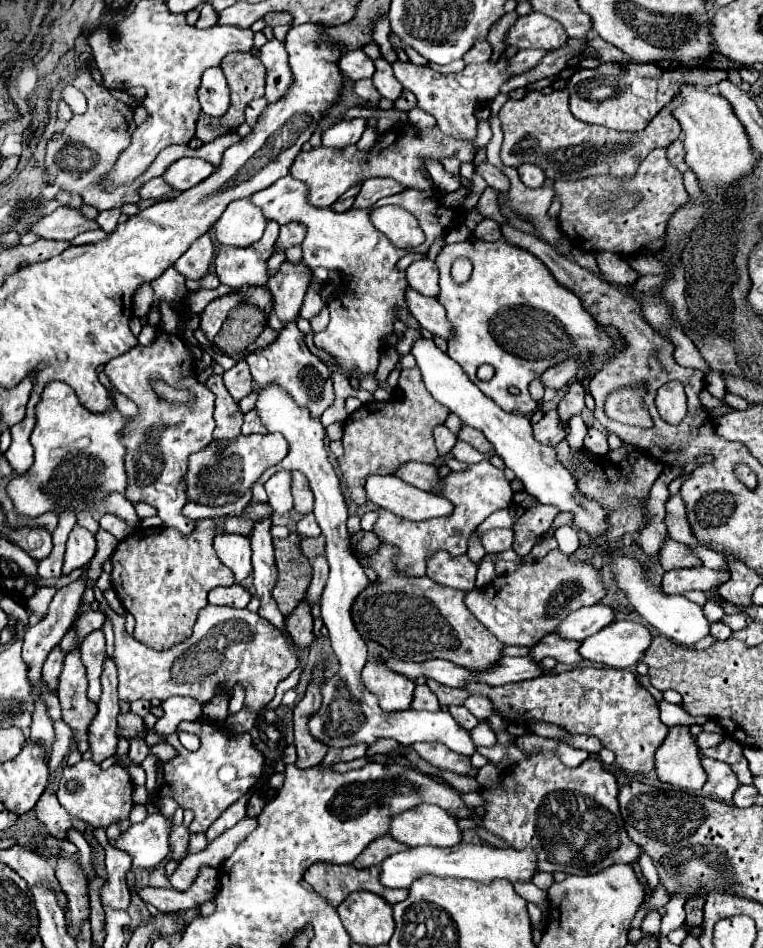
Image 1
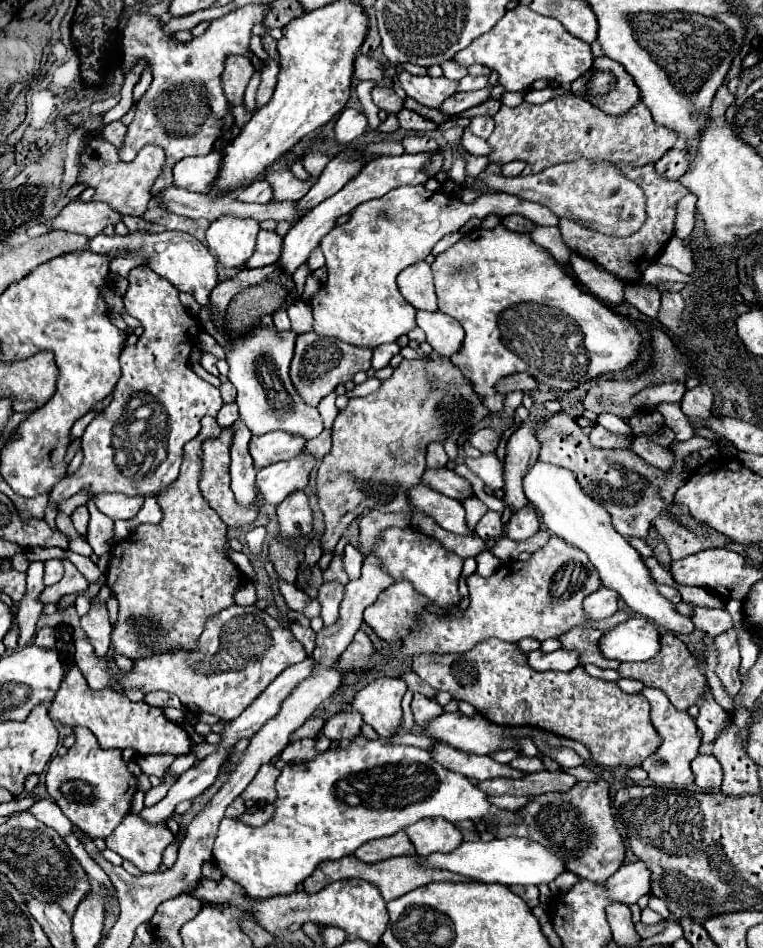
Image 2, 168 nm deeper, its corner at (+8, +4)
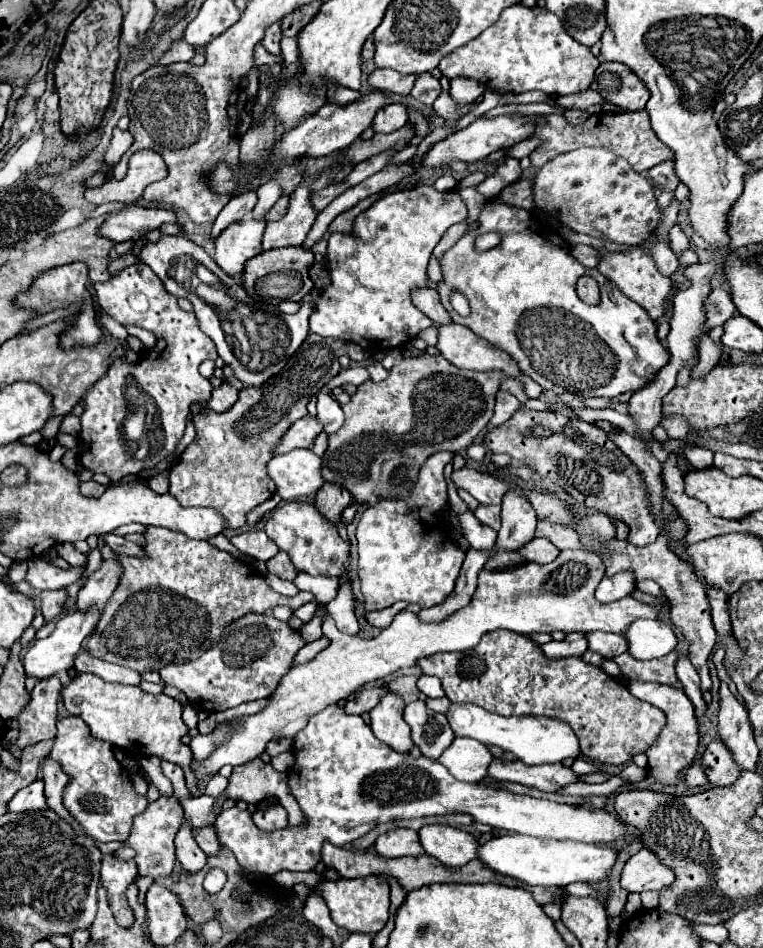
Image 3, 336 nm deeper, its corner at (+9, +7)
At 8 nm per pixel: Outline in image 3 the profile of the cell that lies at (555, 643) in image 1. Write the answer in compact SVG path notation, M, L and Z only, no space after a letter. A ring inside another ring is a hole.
M591 631L591 633L587 633L587 641L589 641L589 649L591 651L595 651L601 657L607 657L607 659L613 659L615 655L621 655L621 653L627 651L625 635Z

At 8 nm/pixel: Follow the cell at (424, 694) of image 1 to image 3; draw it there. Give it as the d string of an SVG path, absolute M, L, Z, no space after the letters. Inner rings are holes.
M413 701L405 707L405 721L411 727L411 739L429 759L437 759L455 739L447 717L427 709L425 701Z

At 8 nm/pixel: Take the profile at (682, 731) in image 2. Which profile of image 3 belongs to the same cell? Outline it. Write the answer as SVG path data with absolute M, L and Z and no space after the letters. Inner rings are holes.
M629 681L627 687L637 699L649 701L651 705L659 707L667 715L665 727L657 735L655 743L647 749L647 757L649 757L649 767L651 767L651 777L653 779L657 779L659 783L665 783L665 785L677 785L681 771L685 771L691 765L691 761L695 759L695 753L697 753L697 745L699 745L695 709L689 703L689 697L679 687L649 683L649 681Z

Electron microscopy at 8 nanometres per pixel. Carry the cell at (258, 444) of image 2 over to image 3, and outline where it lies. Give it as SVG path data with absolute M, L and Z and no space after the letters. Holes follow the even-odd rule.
M305 415L295 425L289 427L289 431L283 435L277 453L287 453L297 447L311 447L315 443L315 437L323 431L323 425L315 415Z

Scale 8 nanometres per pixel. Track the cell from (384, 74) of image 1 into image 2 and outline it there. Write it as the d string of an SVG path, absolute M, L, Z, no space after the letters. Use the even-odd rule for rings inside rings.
M382 86L382 88L374 88L372 90L372 98L376 102L376 106L384 112L400 112L402 110L402 98L394 92L394 88L390 86Z

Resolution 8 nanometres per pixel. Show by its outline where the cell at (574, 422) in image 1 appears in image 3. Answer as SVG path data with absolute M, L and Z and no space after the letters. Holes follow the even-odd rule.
M451 323L447 327L439 327L439 343L437 343L437 349L441 349L441 355L451 361L455 367L461 367L461 369L473 369L473 371L503 371L507 377L511 379L517 379L521 385L523 385L523 391L529 399L537 399L541 395L541 387L531 379L527 377L519 365L515 363L515 359L511 359L511 355L507 355L505 351L493 347L491 343L487 343L485 339L481 339L479 335L471 333L467 327L459 325L459 323Z

